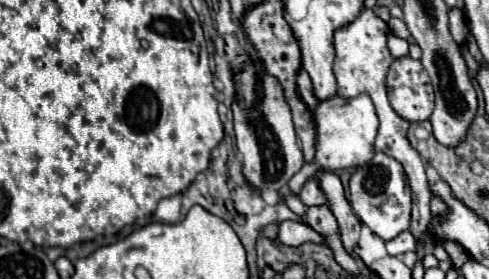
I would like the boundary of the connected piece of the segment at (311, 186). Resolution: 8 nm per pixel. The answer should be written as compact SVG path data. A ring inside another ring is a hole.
M310 178L310 180L304 184L304 188L302 188L302 192L300 192L300 200L302 200L302 204L304 204L306 208L310 208L310 206L322 206L322 204L326 202L326 198L322 196L322 190L318 188L318 182L316 182L314 178Z

